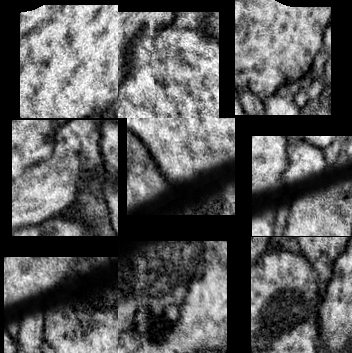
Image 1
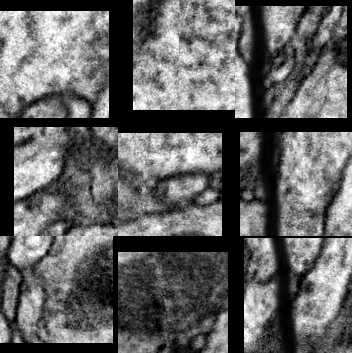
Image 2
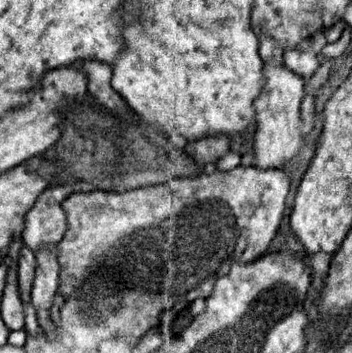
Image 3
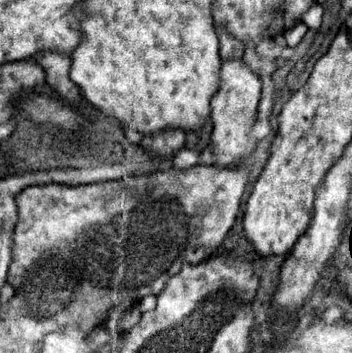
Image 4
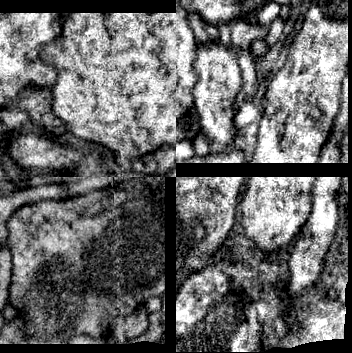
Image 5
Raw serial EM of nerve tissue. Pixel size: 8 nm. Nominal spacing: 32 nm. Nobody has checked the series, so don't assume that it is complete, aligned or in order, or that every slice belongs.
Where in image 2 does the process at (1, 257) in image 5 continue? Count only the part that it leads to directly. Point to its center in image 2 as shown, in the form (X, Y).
(28, 316)

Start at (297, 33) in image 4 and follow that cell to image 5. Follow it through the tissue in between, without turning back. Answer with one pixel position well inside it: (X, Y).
(271, 11)

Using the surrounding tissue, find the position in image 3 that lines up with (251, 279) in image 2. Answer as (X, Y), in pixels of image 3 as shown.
(238, 258)

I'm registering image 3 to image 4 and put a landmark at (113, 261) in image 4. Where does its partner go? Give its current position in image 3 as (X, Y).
(163, 265)

